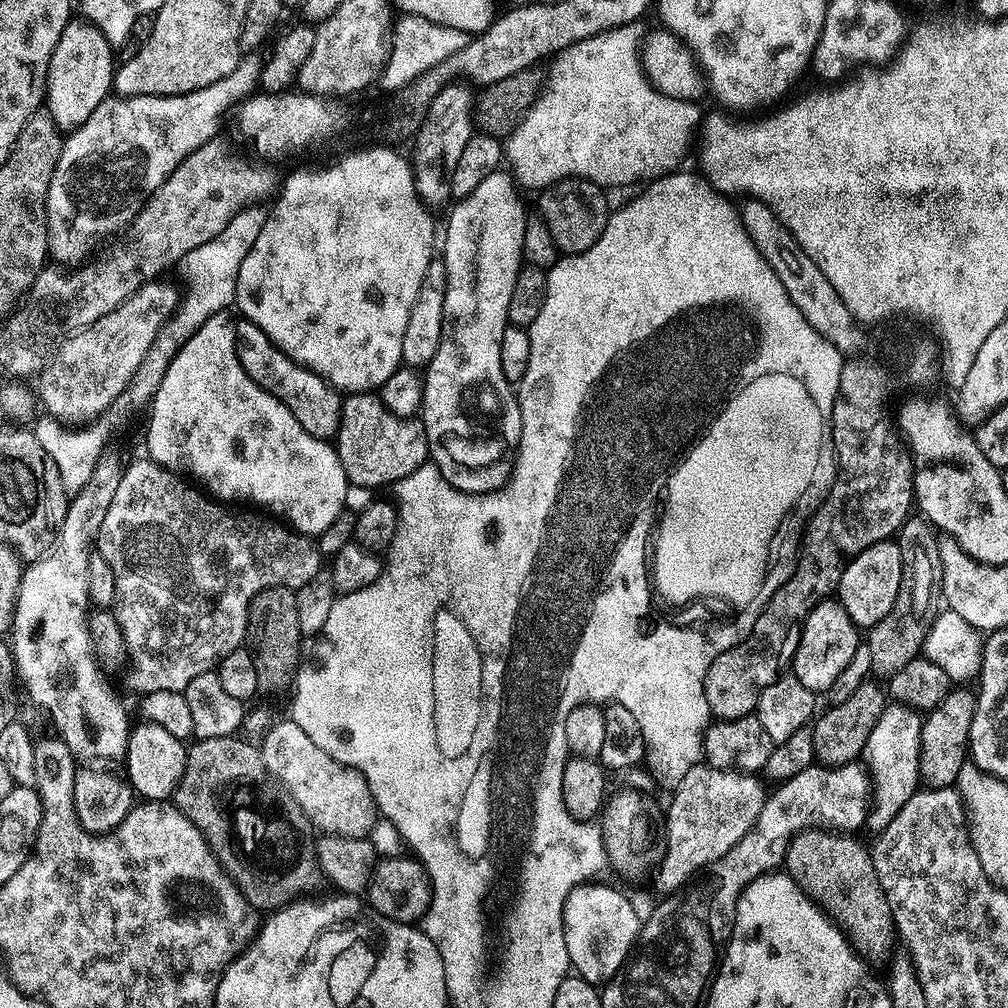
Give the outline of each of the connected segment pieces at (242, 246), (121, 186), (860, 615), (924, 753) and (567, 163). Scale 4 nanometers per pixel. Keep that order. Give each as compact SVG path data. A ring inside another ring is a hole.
M262 204L244 208L226 224L221 234L184 256L180 271L182 270L187 286L184 292L182 290L175 312L184 312L188 304L196 304L196 300L204 300L204 306L214 315L229 309L235 303L238 270L241 269L244 258L254 246L255 239L261 234L268 213L269 209Z
M256 54L245 55L243 59L241 59L240 65L234 70L230 70L230 74L226 74L226 78L222 78L218 82L214 82L202 90L194 90L190 94L182 94L181 96L109 95L108 99L103 100L103 102L98 106L98 110L94 110L94 114L90 114L90 118L86 118L86 122L82 122L82 126L80 128L76 128L73 132L67 133L64 142L64 149L58 158L58 166L50 178L50 190L48 191L46 202L44 203L44 208L48 212L49 257L51 257L53 261L56 259L60 264L76 264L75 266L80 266L83 265L85 261L87 261L89 257L91 257L93 253L101 247L101 245L105 242L111 241L117 234L123 233L124 229L132 223L134 217L136 217L136 215L143 210L144 204L148 201L148 199L163 186L166 182L166 178L170 178L172 171L174 171L174 169L179 166L179 164L181 164L194 150L198 150L201 146L203 146L203 144L207 144L209 140L217 139L219 132L216 131L220 128L220 119L222 119L232 107L233 111L237 105L247 100L249 96L253 95L253 93L257 91L260 83L260 66L262 63L261 57L258 57L259 55Z
M891 539L878 542L862 554L858 554L842 570L838 599L840 605L850 614L857 629L873 628L886 614L890 614L890 606L898 598L898 586L902 582L902 554L898 546Z
M953 687L946 694L946 698L942 698L942 702L938 702L938 706L931 709L931 711L923 717L924 725L922 726L922 734L920 735L920 779L927 787L953 787L958 778L958 774L962 770L962 766L969 759L970 749L968 746L968 739L970 738L970 726L974 722L976 692L972 690L967 692L964 688L967 687Z
M625 24L623 28L611 28L602 34L594 34L577 44L571 44L568 48L557 52L551 61L552 69L546 72L546 79L543 81L539 95L532 105L528 107L524 117L519 124L508 133L506 137L506 164L510 169L517 185L521 189L536 188L543 190L552 184L557 184L560 180L569 178L579 178L582 180L592 180L605 190L620 188L623 184L632 184L635 180L640 180L643 176L655 178L663 176L673 170L679 169L684 160L684 155L688 152L688 147L693 147L694 137L698 132L698 125L702 120L702 112L691 100L676 100L672 96L664 96L659 89L652 87L647 76L644 75L644 65L642 63L642 32L639 32L636 24Z

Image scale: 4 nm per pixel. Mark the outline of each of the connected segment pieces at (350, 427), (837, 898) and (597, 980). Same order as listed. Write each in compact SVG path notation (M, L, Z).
M353 392L343 397L340 405L340 428L334 437L334 447L342 462L342 470L346 470L349 485L356 487L357 484L360 488L380 488L383 484L395 486L402 478L414 474L414 470L418 470L418 466L429 459L423 419L390 414L376 392Z
M835 830L799 832L788 843L783 867L788 877L817 904L820 911L840 929L848 943L869 965L887 965L893 959L892 947L898 944L896 924L878 882L872 853L852 834Z
M585 882L570 890L564 903L564 937L571 971L586 982L603 986L623 969L629 959L640 937L642 916L618 889L596 883Z

